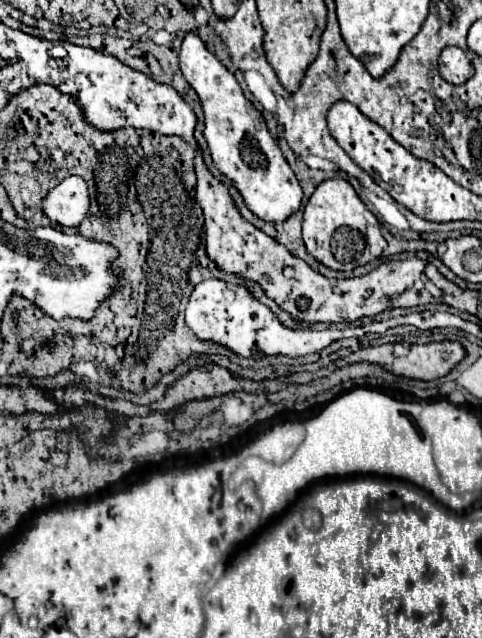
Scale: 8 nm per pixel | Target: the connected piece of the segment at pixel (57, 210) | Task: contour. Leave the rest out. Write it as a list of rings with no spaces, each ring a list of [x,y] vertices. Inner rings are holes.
[[[82,179],[82,186],[70,186],[70,190],[54,188],[44,200],[44,212],[54,224],[78,226],[88,212],[88,188]]]

